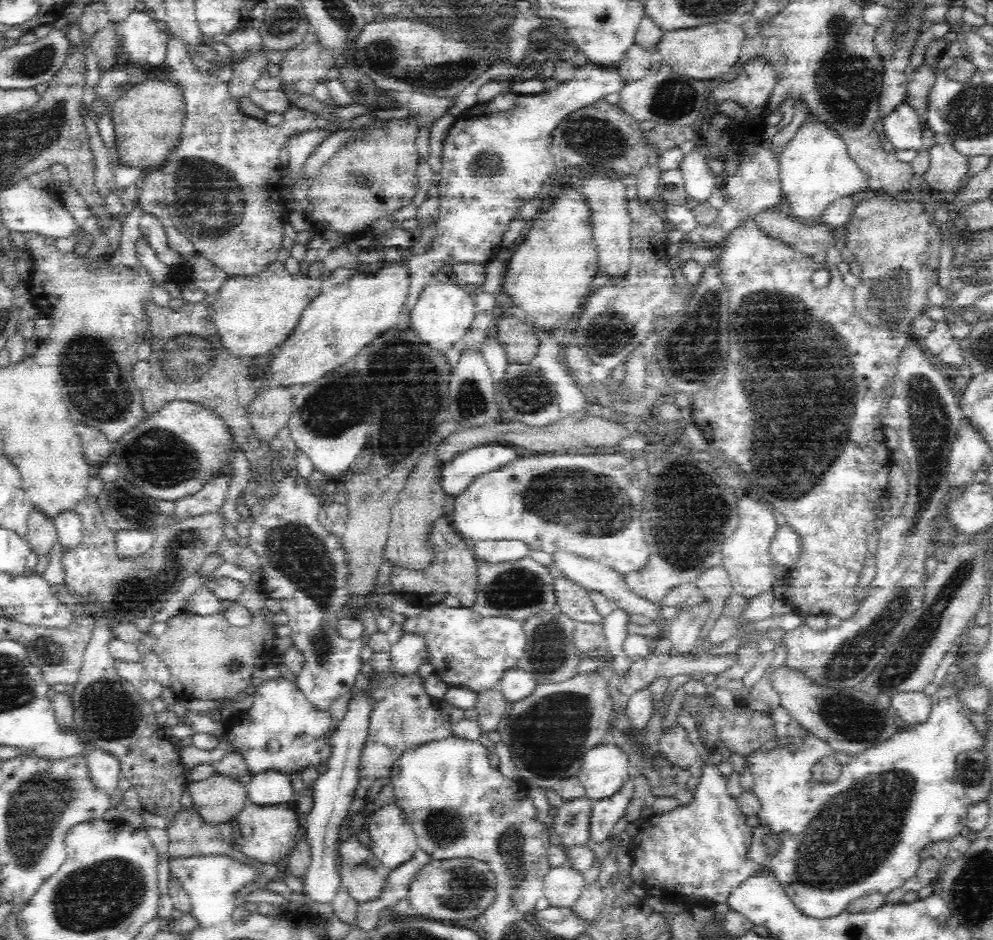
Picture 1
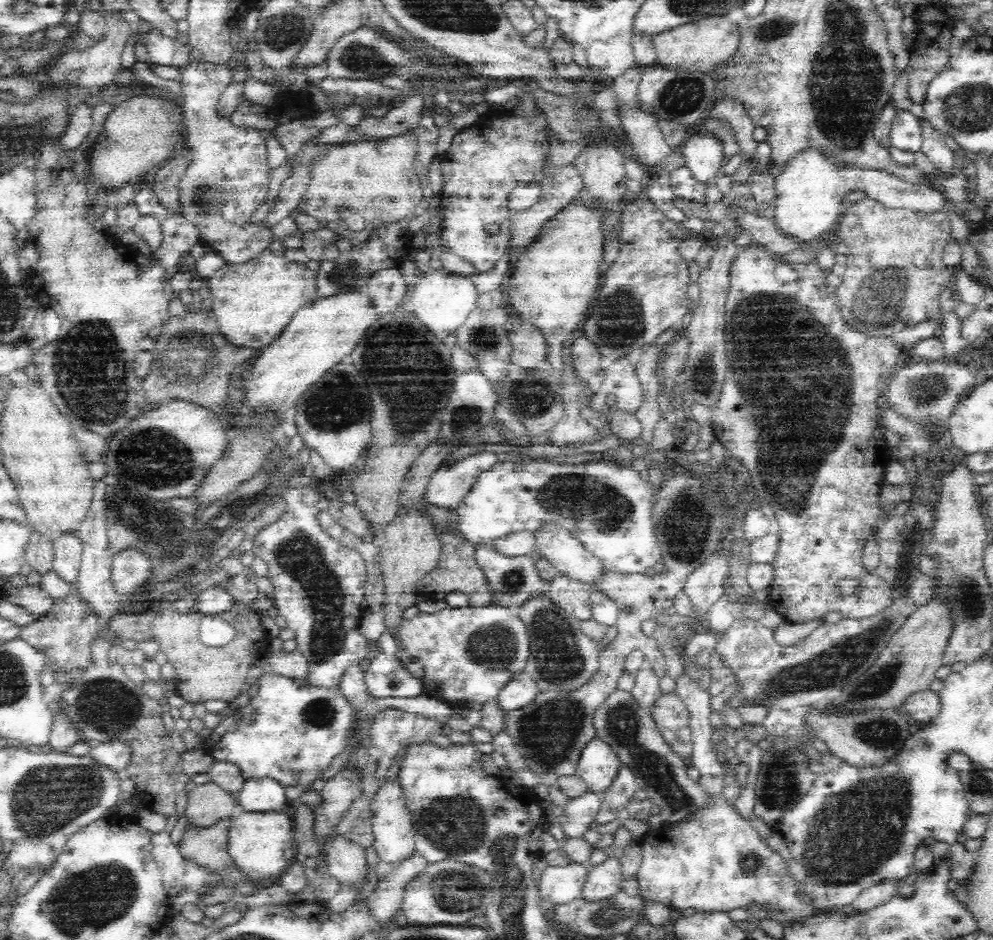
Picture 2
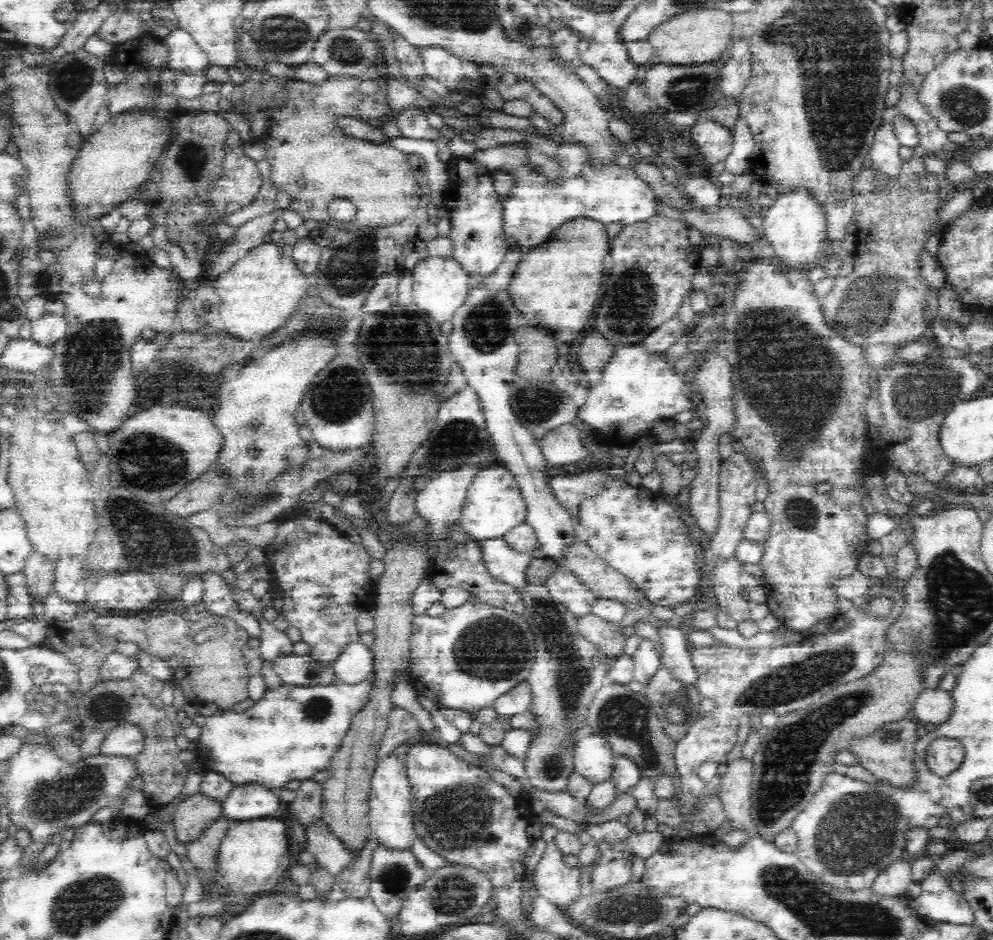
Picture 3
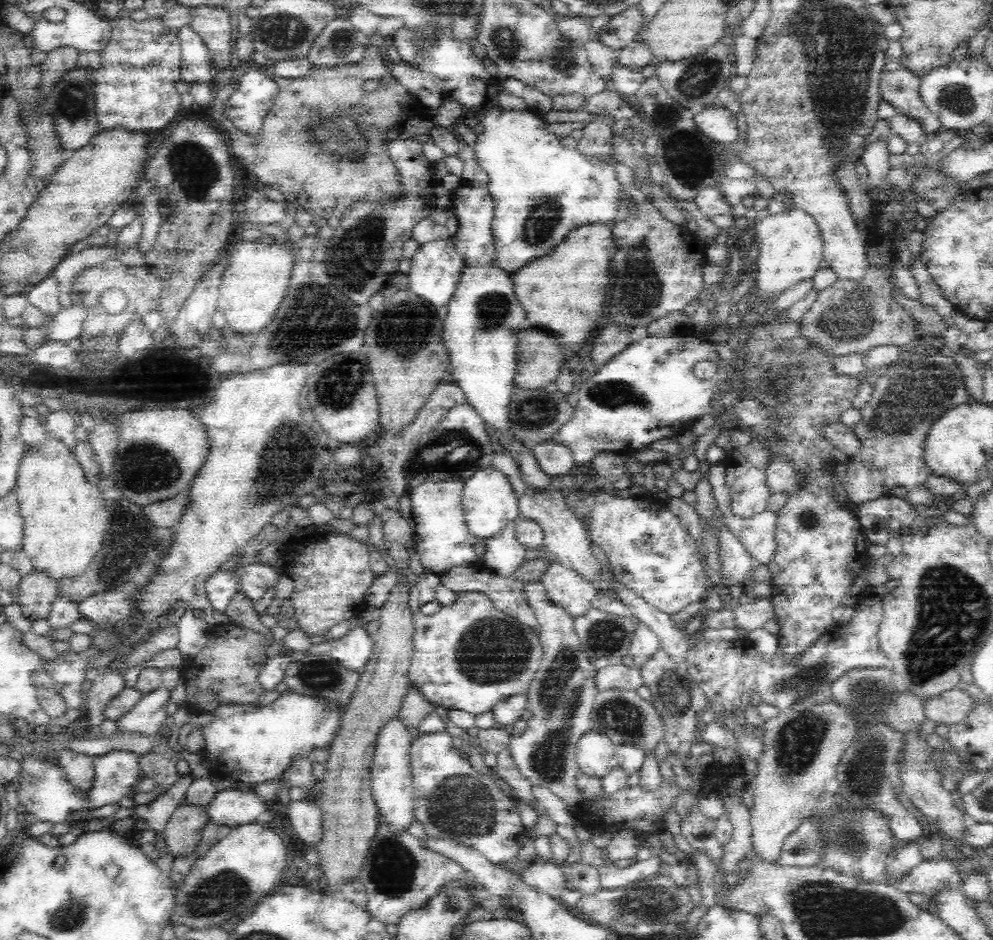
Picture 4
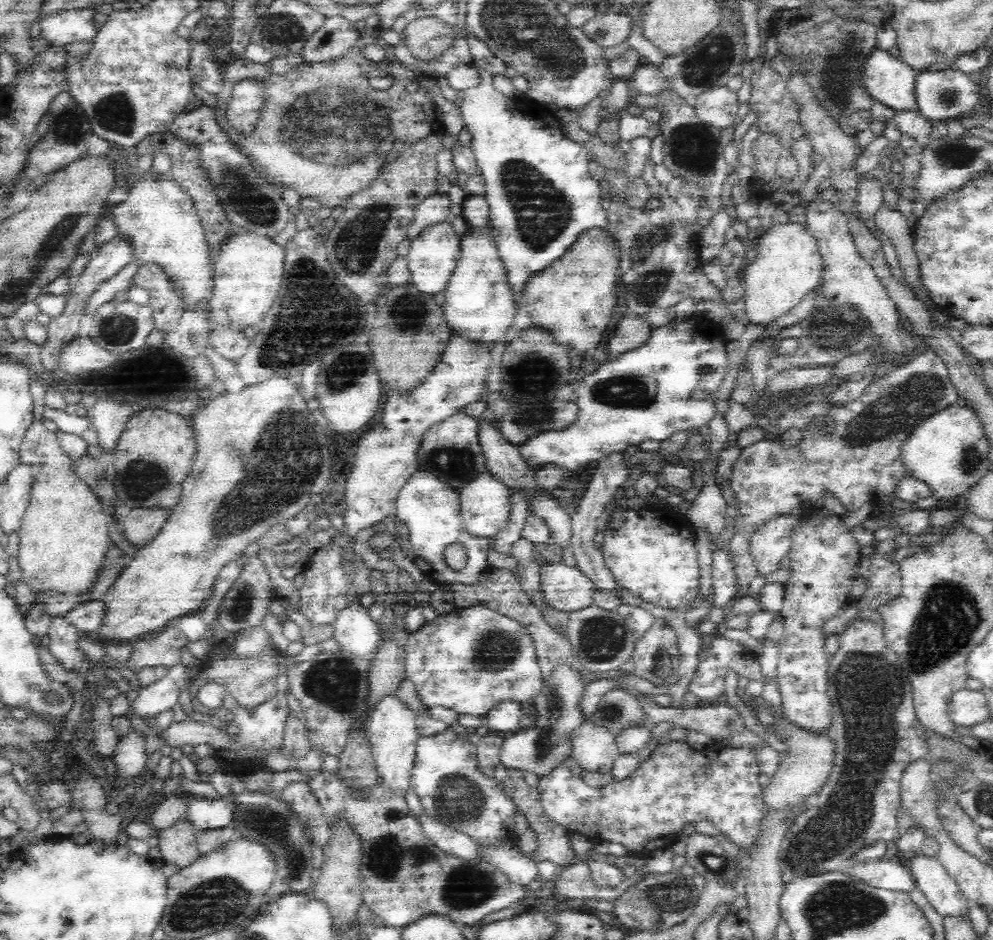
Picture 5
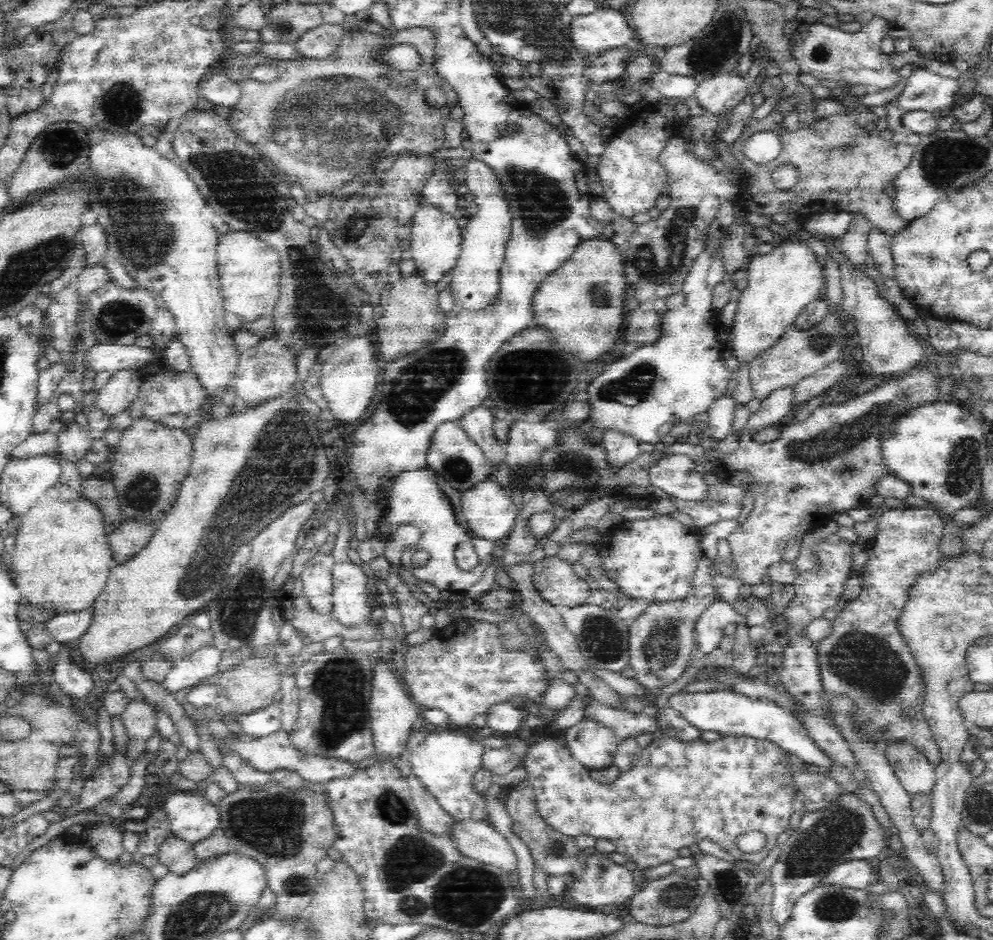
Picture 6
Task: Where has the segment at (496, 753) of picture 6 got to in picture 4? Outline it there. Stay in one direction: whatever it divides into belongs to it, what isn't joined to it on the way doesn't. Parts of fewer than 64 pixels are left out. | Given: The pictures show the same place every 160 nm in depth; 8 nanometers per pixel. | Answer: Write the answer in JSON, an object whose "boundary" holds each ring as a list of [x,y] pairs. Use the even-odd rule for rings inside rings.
{"boundary":[[[526,581],[523,583],[523,593],[540,626],[539,639],[543,655],[526,694],[527,708],[532,716],[521,735],[509,738],[506,750],[510,752],[510,757],[520,772],[533,785],[546,786],[567,805],[586,809],[589,807],[589,799],[575,785],[579,773],[575,754],[578,739],[591,730],[593,700],[598,694],[595,689],[598,670],[581,651],[573,618],[549,599],[542,581]]]}

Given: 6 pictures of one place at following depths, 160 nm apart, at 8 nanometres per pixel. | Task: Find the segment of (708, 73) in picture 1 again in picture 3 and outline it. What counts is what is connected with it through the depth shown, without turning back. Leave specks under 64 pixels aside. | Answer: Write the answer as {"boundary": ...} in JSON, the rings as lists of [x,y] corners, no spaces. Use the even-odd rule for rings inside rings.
{"boundary":[[[692,8],[684,9],[670,18],[666,18],[658,28],[654,28],[647,41],[651,44],[654,56],[664,64],[706,64],[720,59],[729,48],[730,14],[718,8]]]}

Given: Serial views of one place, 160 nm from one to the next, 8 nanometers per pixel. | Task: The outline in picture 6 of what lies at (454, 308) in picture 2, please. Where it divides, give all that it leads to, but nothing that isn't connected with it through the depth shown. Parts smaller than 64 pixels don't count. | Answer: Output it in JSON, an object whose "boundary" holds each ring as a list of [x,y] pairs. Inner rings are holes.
{"boundary":[[[420,199],[411,220],[412,230],[409,242],[405,245],[410,248],[412,260],[417,271],[426,277],[426,281],[436,284],[450,270],[457,265],[462,250],[462,229],[456,223],[457,215],[438,207],[432,201]]]}

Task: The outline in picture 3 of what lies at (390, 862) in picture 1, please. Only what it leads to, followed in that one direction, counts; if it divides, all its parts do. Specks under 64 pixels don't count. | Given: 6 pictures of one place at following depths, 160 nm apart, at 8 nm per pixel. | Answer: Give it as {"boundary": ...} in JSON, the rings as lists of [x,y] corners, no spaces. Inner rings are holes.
{"boundary":[[[392,749],[390,754],[380,758],[371,778],[369,819],[373,838],[392,849],[411,847],[415,835],[412,803],[413,796],[405,762],[399,758],[397,750]]]}

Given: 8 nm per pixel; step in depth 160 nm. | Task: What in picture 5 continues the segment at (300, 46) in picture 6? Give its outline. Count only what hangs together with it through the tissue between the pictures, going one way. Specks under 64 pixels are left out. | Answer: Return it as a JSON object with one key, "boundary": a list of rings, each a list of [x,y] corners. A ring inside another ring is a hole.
{"boundary":[[[343,16],[326,17],[322,27],[304,43],[301,56],[306,63],[338,60],[348,54],[359,35],[355,24]]]}

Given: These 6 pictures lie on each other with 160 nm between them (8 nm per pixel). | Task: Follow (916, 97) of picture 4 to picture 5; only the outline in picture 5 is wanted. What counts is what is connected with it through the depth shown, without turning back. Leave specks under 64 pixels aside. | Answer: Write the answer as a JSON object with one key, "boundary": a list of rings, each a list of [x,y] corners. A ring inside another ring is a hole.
{"boundary":[[[876,47],[862,62],[861,86],[873,100],[894,111],[919,111],[914,94],[918,74],[900,58]]]}

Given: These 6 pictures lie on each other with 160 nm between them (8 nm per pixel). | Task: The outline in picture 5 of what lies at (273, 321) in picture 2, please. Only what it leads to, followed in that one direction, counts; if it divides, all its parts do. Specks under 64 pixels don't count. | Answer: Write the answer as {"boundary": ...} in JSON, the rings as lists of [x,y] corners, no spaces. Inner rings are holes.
{"boundary":[[[242,230],[233,232],[223,243],[214,263],[214,297],[218,308],[222,306],[229,316],[228,324],[232,329],[242,331],[248,326],[260,325],[260,322],[276,300],[283,280],[285,265],[284,249],[273,239]]]}

